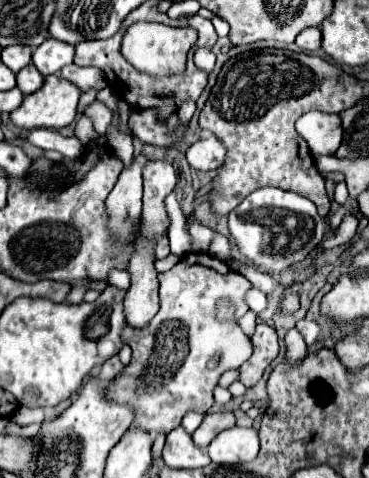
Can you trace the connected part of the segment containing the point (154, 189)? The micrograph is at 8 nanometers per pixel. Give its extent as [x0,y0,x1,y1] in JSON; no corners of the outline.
[142,161,176,241]

